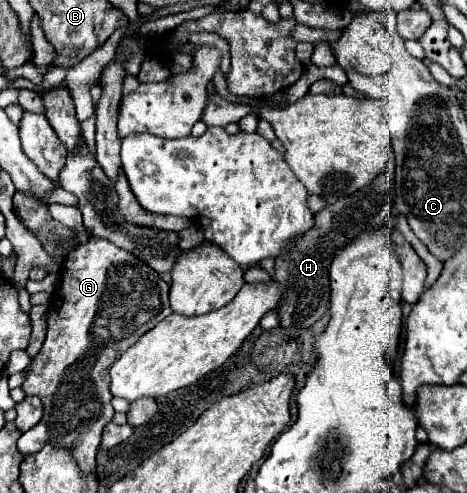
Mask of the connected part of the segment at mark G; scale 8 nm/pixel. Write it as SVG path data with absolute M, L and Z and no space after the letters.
M91 237L85 245L81 245L65 259L61 281L53 291L49 305L53 309L47 315L47 337L39 355L33 359L23 383L27 395L41 397L45 413L33 429L25 431L19 437L17 447L23 455L29 455L31 451L43 449L43 445L49 441L55 445L65 445L73 449L73 457L77 459L79 467L85 473L91 473L95 471L95 453L101 441L101 431L113 419L109 367L119 359L119 353L127 351L139 341L141 335L145 335L159 321L173 313L169 305L169 285L145 261L131 257L131 253L119 249L117 245L111 245L111 241Z

